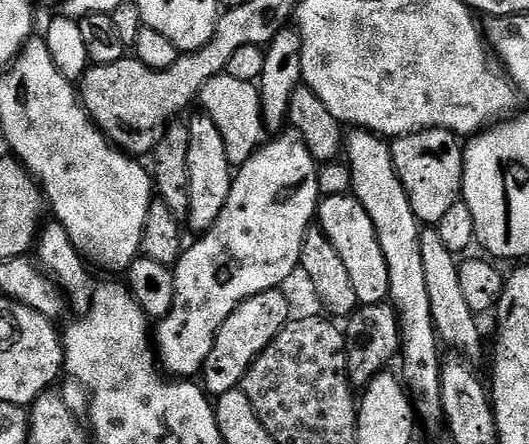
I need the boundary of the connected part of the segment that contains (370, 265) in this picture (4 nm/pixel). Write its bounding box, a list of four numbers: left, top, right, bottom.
[317,195,389,304]

